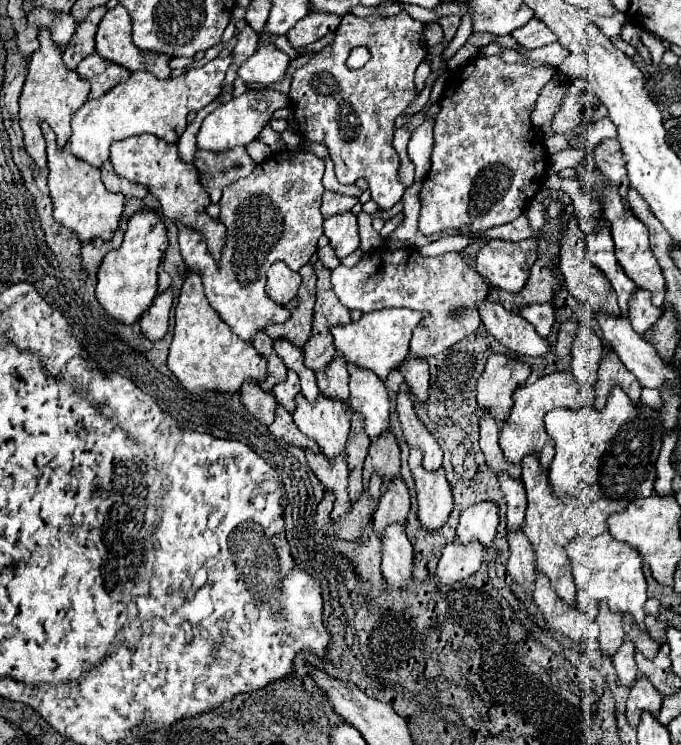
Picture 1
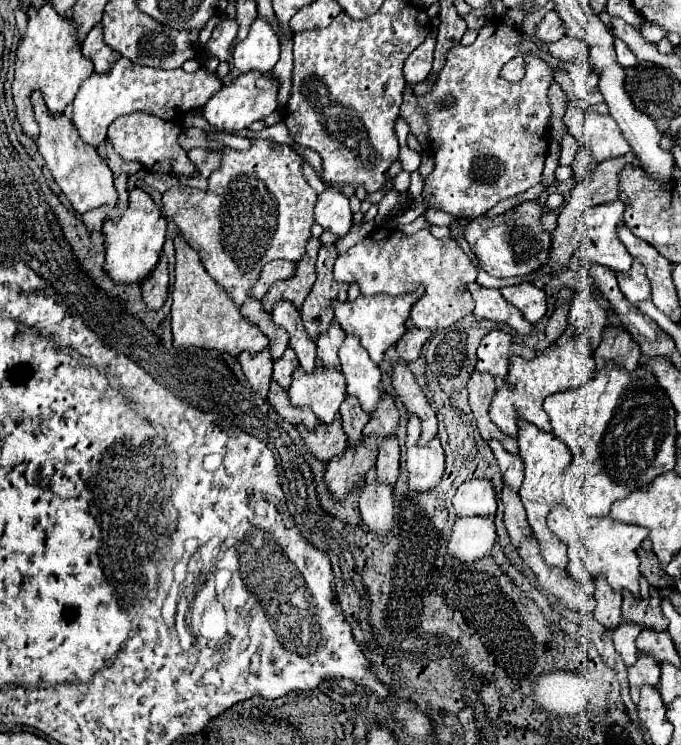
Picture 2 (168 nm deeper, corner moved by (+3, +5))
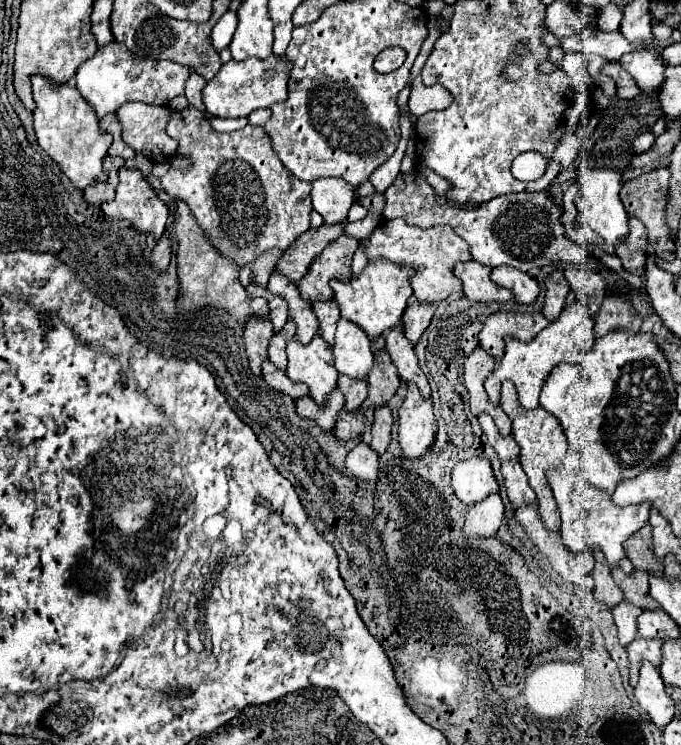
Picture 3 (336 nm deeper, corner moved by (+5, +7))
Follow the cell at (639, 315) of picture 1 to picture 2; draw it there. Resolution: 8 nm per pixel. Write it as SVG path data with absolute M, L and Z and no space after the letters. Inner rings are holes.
M633 259L633 267L625 275L617 275L617 281L627 301L637 303L643 299L651 299L651 285L645 275L645 267L639 259Z

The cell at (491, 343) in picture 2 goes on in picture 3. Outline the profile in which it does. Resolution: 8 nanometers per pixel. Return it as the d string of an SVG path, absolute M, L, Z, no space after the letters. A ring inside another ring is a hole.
M509 311L493 313L491 317L487 317L479 333L479 345L487 351L489 357L493 357L495 361L501 361L505 337L513 337L517 341L529 343L547 325L549 323L541 313L531 313L531 315L529 313L519 315L519 313L509 313Z

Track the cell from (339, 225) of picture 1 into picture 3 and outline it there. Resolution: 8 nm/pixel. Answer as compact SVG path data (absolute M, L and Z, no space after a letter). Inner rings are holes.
M333 177L313 181L311 185L313 185L311 189L313 209L321 213L327 225L343 223L347 219L349 207L355 203L355 189L351 189L347 181Z

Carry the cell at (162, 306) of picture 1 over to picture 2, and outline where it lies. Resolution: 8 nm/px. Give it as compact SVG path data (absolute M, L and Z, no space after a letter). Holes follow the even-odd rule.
M161 255L161 259L157 261L157 267L143 279L141 289L143 289L143 301L151 309L161 309L161 305L167 299L167 289L169 289L167 257L165 255Z

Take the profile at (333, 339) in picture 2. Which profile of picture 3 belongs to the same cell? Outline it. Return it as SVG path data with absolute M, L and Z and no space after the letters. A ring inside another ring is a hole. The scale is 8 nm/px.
M315 301L313 305L313 313L319 319L319 335L325 343L333 345L333 335L337 329L337 321L339 321L339 307L335 305L335 301Z

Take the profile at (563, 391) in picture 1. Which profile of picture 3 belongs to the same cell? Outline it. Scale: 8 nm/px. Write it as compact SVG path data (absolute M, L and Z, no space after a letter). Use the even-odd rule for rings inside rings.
M573 301L571 305L567 305L563 309L559 319L549 323L549 327L545 327L533 341L521 343L521 341L515 341L511 337L507 337L505 355L495 365L491 377L487 377L487 381L485 381L485 391L489 395L489 401L499 405L501 383L503 383L503 379L509 379L509 381L513 381L513 385L517 389L517 395L519 395L519 403L525 409L539 407L539 391L545 385L551 371L557 365L563 365L563 363L569 363L569 365L581 363L585 359L585 355L593 349L593 345L595 345L593 319L591 319L591 315L587 313L587 307L581 301Z

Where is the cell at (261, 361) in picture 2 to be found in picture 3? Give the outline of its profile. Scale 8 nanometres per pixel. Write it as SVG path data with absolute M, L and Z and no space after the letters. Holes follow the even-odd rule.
M251 319L245 325L243 345L249 357L251 371L261 377L261 363L267 359L267 347L273 335L273 325L269 319Z

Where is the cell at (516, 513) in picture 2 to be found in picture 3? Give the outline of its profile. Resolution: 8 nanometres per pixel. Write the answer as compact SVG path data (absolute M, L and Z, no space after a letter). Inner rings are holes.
M507 461L501 465L507 497L513 505L513 509L519 509L523 505L535 503L535 493L531 493L531 487L527 485L527 477L519 465L519 461Z

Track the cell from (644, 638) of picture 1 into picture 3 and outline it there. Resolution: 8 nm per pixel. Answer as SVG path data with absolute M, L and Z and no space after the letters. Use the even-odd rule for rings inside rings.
M615 567L611 575L613 575L615 583L619 585L619 589L623 591L625 601L631 601L633 605L637 605L643 611L661 609L659 603L653 601L649 595L649 583L647 583L649 575L645 571L635 571L633 575L625 575L621 567Z

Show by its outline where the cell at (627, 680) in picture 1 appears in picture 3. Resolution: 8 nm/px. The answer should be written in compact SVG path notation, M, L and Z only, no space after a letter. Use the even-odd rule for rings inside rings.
M623 601L621 605L615 605L611 613L619 631L619 643L625 647L637 637L637 617L641 615L641 609Z

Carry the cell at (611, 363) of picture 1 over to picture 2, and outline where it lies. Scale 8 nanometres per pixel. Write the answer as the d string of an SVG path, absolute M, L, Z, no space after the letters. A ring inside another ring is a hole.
M609 323L603 329L603 337L599 347L595 349L595 361L597 369L603 369L607 361L617 361L625 369L635 369L641 359L641 347L635 343L635 339L621 327Z

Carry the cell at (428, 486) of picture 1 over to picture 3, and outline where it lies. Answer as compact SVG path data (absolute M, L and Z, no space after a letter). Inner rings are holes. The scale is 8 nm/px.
M409 383L407 397L399 409L399 443L407 459L423 459L435 441L437 421L431 401L423 401L419 389Z

